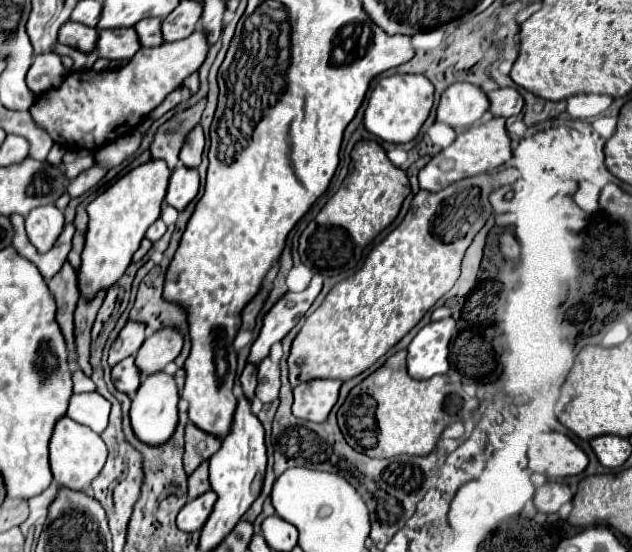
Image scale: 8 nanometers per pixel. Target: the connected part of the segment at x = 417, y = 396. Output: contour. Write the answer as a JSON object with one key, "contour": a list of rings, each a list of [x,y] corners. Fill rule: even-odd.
{"contour":[[[397,351],[393,357],[389,357],[385,361],[385,365],[377,371],[377,373],[371,373],[361,385],[357,385],[347,401],[343,403],[343,407],[339,409],[337,413],[337,419],[339,419],[339,427],[347,439],[347,443],[359,451],[359,453],[365,453],[369,457],[377,457],[377,459],[383,459],[383,457],[395,457],[395,455],[427,455],[435,449],[437,441],[441,439],[441,433],[443,429],[453,421],[453,415],[449,415],[445,409],[443,409],[443,403],[445,403],[445,397],[455,393],[459,397],[465,399],[465,407],[477,407],[477,399],[473,397],[467,397],[461,389],[459,383],[451,383],[447,375],[435,375],[431,379],[425,379],[425,381],[417,381],[413,377],[409,377],[407,373],[407,361],[405,361],[407,353],[405,351]],[[381,373],[387,373],[381,381],[375,381],[375,377],[379,377]]]}

